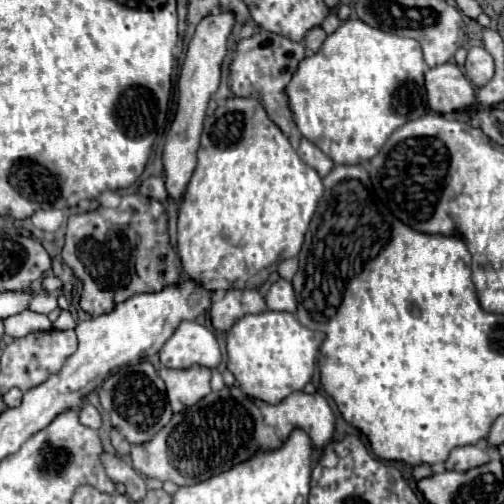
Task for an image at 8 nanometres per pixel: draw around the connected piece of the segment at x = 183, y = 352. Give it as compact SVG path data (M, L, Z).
M185 320L159 352L161 364L175 370L187 370L195 364L217 368L221 364L221 350L211 330L197 322Z

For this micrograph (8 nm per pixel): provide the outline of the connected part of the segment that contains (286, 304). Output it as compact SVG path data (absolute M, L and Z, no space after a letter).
M277 280L271 284L269 294L265 296L267 308L269 310L283 310L283 312L295 312L297 308L297 300L295 300L295 292L291 282L287 280Z

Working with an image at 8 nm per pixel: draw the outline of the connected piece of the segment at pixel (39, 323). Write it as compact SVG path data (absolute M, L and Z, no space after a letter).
M23 310L5 320L5 334L13 336L13 338L21 338L31 332L51 330L51 328L53 328L53 324L49 322L49 318L45 314L35 314L31 310Z

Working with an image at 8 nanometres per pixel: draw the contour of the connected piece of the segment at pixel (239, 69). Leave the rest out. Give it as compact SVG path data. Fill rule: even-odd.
M259 30L257 34L253 34L247 40L241 40L237 44L237 56L231 62L231 76L233 76L233 84L231 90L235 96L253 96L257 100L263 102L263 108L267 112L267 116L281 128L281 132L289 138L291 146L297 148L299 140L301 140L301 132L297 130L289 104L287 104L287 96L283 94L283 88L289 84L299 60L305 58L305 46L293 40L287 40L279 34L269 34L265 30Z

